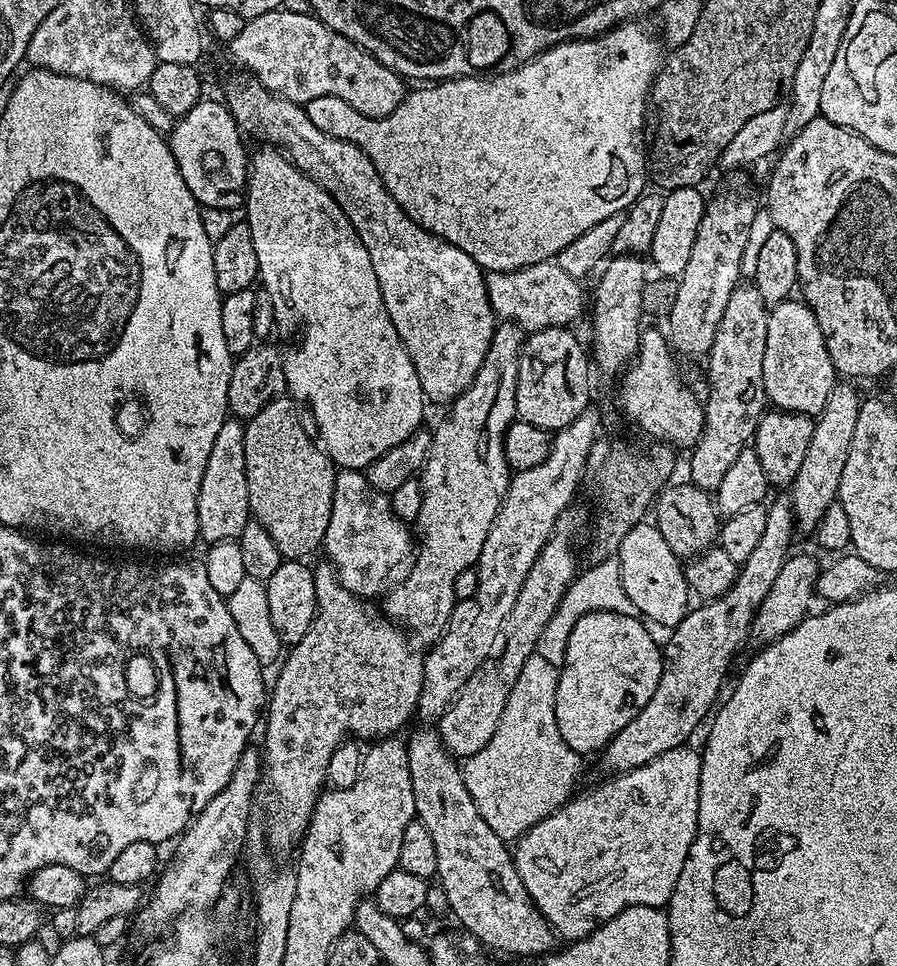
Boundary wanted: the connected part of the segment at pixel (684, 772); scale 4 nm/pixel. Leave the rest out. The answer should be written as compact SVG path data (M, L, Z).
M692 746L666 750L646 762L646 766L613 775L613 780L581 796L573 795L567 804L515 841L518 878L522 878L526 894L561 941L581 940L630 906L664 908L667 905L697 834L698 786L702 782L700 758L701 753L697 749L695 752Z

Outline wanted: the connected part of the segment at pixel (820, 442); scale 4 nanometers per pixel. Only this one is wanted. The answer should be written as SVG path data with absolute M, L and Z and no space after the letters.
M837 382L826 398L826 406L814 417L816 425L810 437L810 446L806 449L806 458L802 467L790 485L790 503L792 518L797 529L808 534L815 533L822 514L837 503L842 482L842 469L846 466L846 457L850 454L850 442L854 438L854 429L858 423L858 410L862 396L856 393L852 382Z

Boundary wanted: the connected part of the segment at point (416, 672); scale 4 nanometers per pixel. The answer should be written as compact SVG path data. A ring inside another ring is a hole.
M321 562L315 565L312 577L316 617L304 637L287 649L279 665L276 685L273 688L271 685L266 700L262 747L262 780L264 784L268 783L269 796L266 844L269 849L274 848L278 852L288 852L291 848L293 851L303 840L314 806L320 793L325 791L324 779L328 776L328 763L336 747L347 736L375 742L399 733L396 731L414 716L418 694L422 694L424 656L415 648L417 645L410 639L409 633L389 620L377 605L375 608L365 597L355 596L346 590L331 564Z

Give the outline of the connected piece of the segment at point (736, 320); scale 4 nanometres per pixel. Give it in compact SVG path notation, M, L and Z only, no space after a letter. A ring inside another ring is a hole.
M741 282L737 284L734 294L730 294L722 322L718 322L714 342L706 357L708 380L712 383L712 389L704 404L704 429L690 449L692 457L688 460L687 479L703 492L715 493L726 470L730 470L730 465L738 459L738 454L742 454L742 450L751 445L758 422L765 414L762 354L766 351L769 311L769 305L762 302L762 294L758 294L755 283Z

